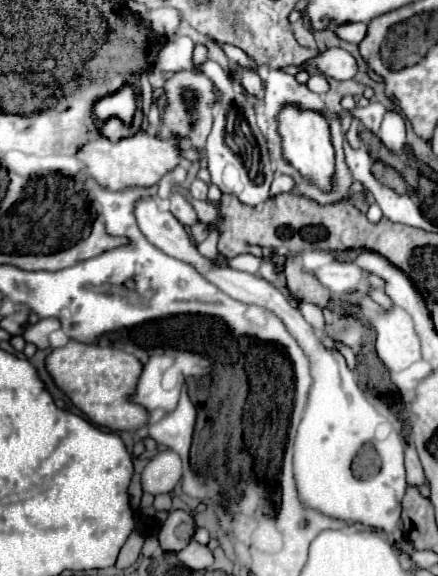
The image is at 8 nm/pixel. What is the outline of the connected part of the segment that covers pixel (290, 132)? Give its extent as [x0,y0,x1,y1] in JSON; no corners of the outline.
[278,105,336,191]

